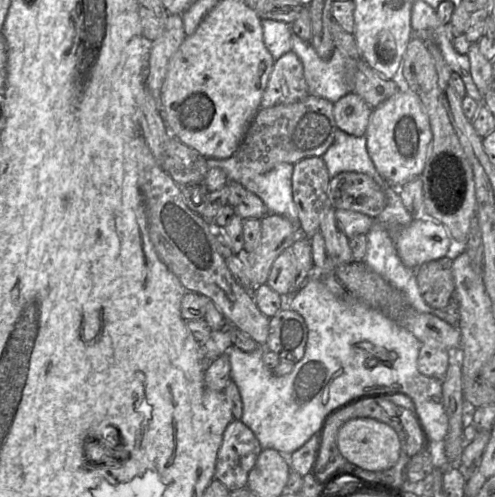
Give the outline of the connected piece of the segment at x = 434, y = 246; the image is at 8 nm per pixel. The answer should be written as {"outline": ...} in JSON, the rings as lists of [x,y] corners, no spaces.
{"outline":[[[422,215],[406,227],[390,231],[397,254],[411,269],[447,256],[452,240],[445,226]]]}

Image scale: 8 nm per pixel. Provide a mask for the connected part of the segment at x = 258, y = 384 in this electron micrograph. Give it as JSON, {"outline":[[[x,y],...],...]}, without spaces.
{"outline":[[[314,267],[304,285],[286,297],[285,305],[304,318],[308,329],[304,356],[294,364],[291,373],[279,377],[265,367],[263,355],[266,346],[244,352],[232,345],[227,351],[231,380],[237,385],[242,400],[241,421],[252,430],[262,449],[275,449],[286,456],[291,455],[314,434],[319,433],[320,436],[323,422],[333,409],[357,395],[374,392],[390,392],[406,397],[424,425],[428,447],[442,445],[449,427],[442,379],[426,376],[419,371],[418,356],[422,343],[407,328],[351,294],[347,298],[337,297],[326,287]]]}

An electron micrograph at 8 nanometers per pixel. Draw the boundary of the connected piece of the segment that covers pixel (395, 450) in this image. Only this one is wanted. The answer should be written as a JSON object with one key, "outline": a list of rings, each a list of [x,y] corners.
{"outline":[[[354,418],[339,430],[338,447],[351,463],[368,471],[383,471],[393,467],[400,457],[401,444],[397,432],[390,425],[374,418]]]}

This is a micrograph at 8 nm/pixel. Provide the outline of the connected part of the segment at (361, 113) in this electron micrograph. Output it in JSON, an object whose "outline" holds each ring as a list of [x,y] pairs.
{"outline":[[[347,93],[334,103],[333,114],[338,129],[345,133],[364,136],[373,109],[357,94]]]}

